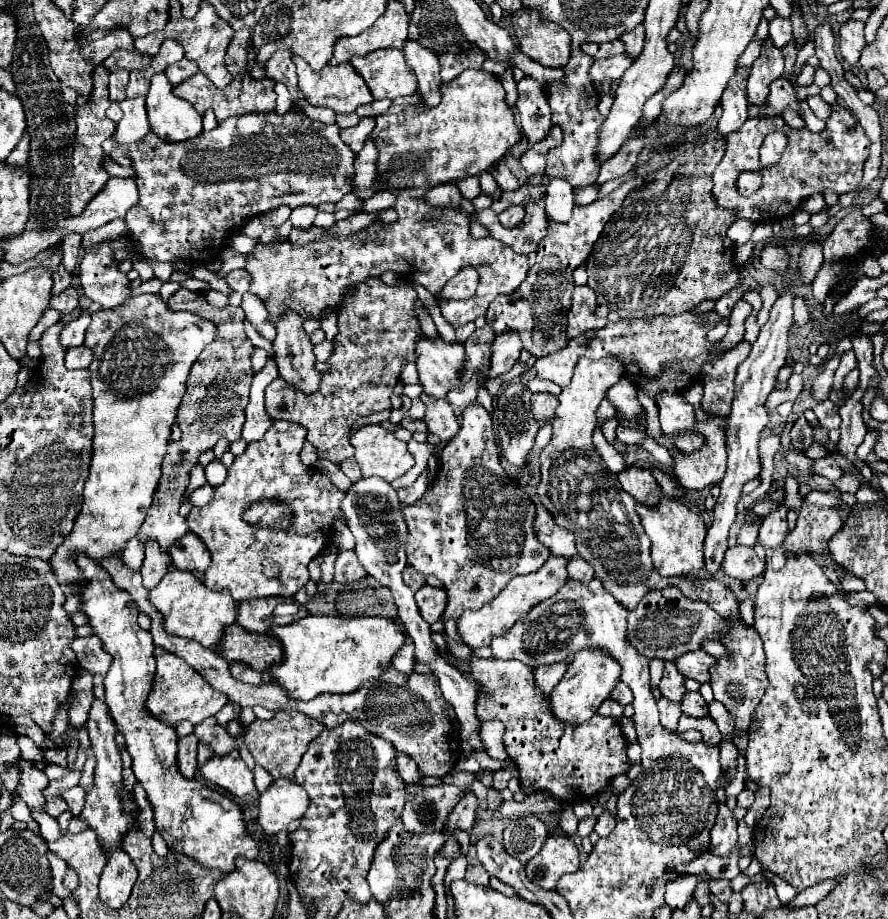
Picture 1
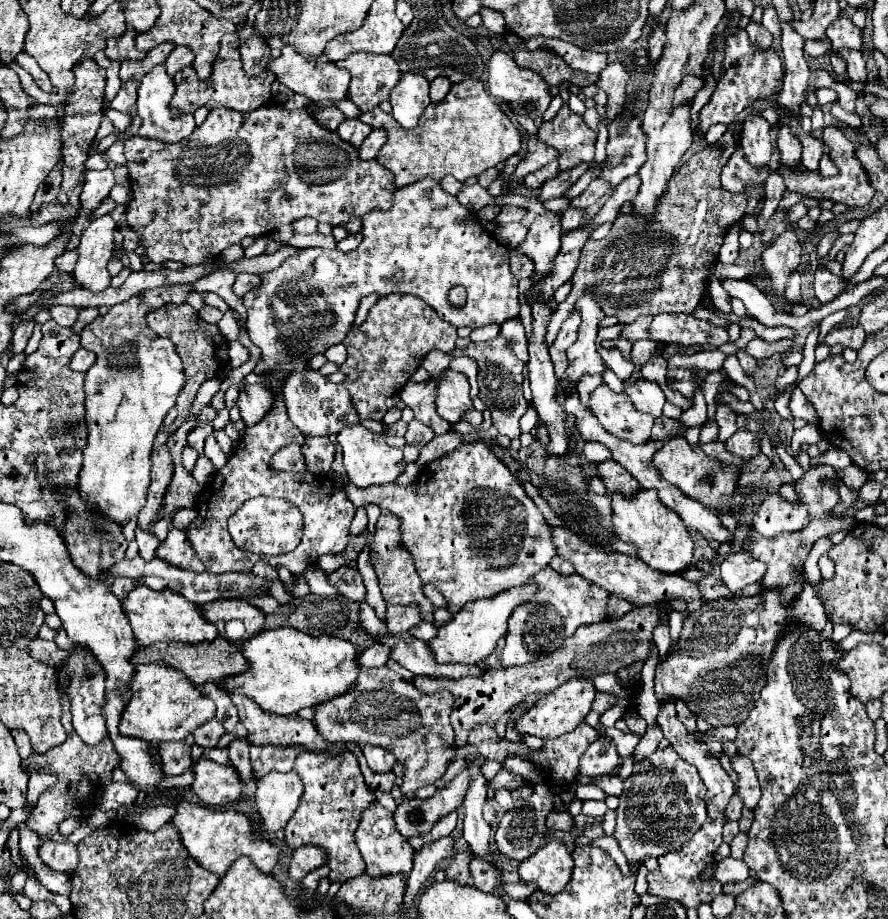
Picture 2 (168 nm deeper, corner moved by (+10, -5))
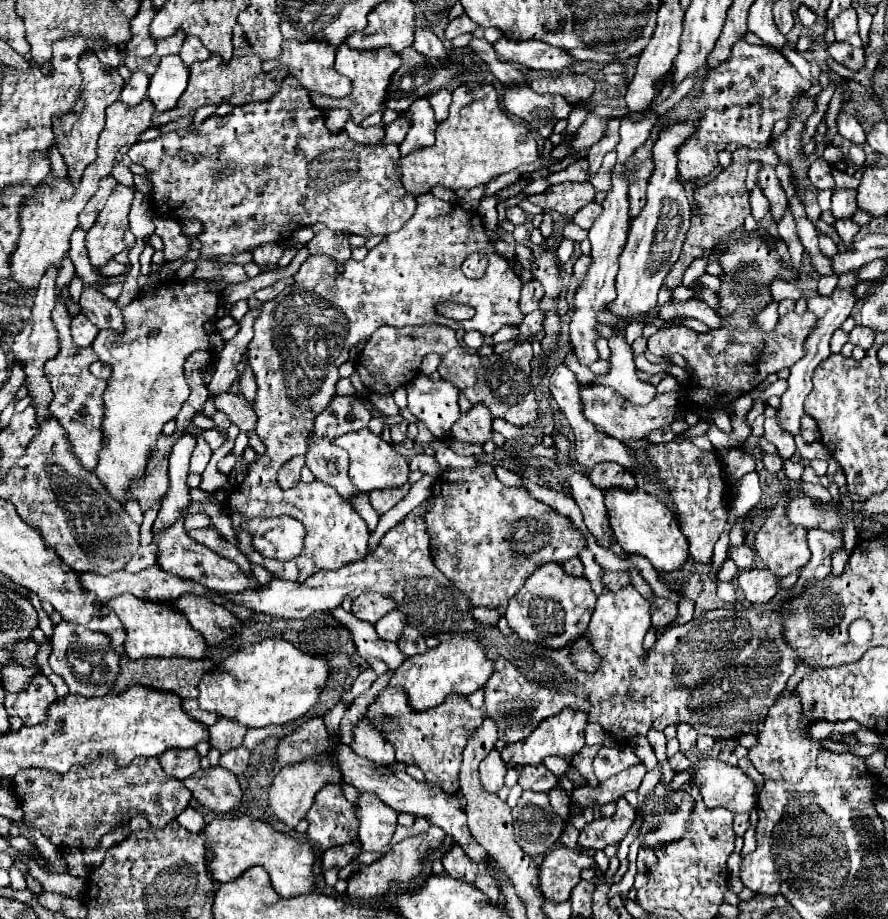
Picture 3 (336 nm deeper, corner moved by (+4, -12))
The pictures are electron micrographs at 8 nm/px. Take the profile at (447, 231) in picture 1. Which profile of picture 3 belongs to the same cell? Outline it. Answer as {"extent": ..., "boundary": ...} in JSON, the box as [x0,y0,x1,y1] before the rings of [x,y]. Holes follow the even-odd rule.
{"extent":[229,192,523,583],"boundary":[[[431,192],[417,196],[416,201],[417,207],[415,214],[403,224],[403,228],[397,230],[397,232],[393,232],[393,234],[387,234],[387,236],[383,238],[381,244],[377,244],[375,248],[369,250],[369,254],[367,254],[365,260],[357,262],[357,260],[351,258],[351,260],[339,264],[339,262],[333,260],[331,256],[309,256],[309,258],[303,262],[303,266],[299,268],[299,272],[293,276],[293,278],[295,278],[295,286],[291,286],[289,290],[283,290],[275,300],[269,300],[269,302],[261,304],[261,316],[255,320],[255,338],[253,338],[251,344],[249,344],[247,362],[249,362],[249,366],[251,366],[251,370],[253,370],[255,380],[257,380],[257,398],[255,398],[255,402],[253,402],[253,408],[255,408],[255,414],[257,414],[257,428],[255,428],[255,432],[257,432],[257,436],[261,438],[261,442],[267,446],[267,454],[265,454],[265,456],[257,456],[257,462],[253,462],[253,464],[249,466],[249,472],[247,472],[243,484],[235,486],[235,488],[229,492],[229,510],[231,510],[231,516],[229,516],[229,518],[231,518],[233,526],[239,526],[239,522],[245,522],[245,520],[255,518],[255,516],[263,516],[263,518],[265,518],[265,516],[267,516],[267,518],[291,516],[291,518],[297,518],[297,520],[305,526],[307,536],[305,536],[303,550],[301,550],[301,554],[299,554],[297,558],[287,562],[264,558],[253,548],[251,544],[251,535],[248,532],[237,530],[237,548],[245,554],[251,563],[261,563],[261,565],[271,572],[272,576],[276,579],[300,583],[300,576],[313,576],[313,574],[317,574],[317,572],[321,572],[321,570],[339,570],[341,566],[347,566],[347,564],[357,562],[357,560],[363,560],[363,558],[367,556],[367,538],[369,538],[369,530],[367,530],[365,520],[353,510],[353,506],[347,506],[347,502],[343,502],[343,500],[335,494],[335,490],[331,490],[331,486],[323,486],[321,482],[311,482],[311,484],[299,482],[299,484],[297,484],[295,488],[291,488],[291,490],[281,490],[281,488],[279,488],[279,482],[277,482],[277,472],[279,472],[279,468],[281,468],[285,462],[289,462],[293,456],[305,454],[305,452],[307,452],[307,434],[311,434],[311,430],[313,430],[313,420],[315,420],[315,416],[321,414],[321,412],[331,404],[331,400],[335,398],[335,384],[337,384],[337,380],[339,380],[339,366],[341,366],[343,362],[349,360],[349,350],[351,350],[355,344],[359,344],[361,340],[369,338],[369,336],[371,336],[377,328],[381,328],[381,326],[397,326],[397,328],[401,328],[401,326],[437,324],[437,326],[447,326],[447,328],[451,328],[451,330],[461,330],[461,328],[465,328],[465,332],[467,332],[467,330],[477,330],[477,332],[481,332],[483,336],[491,336],[491,334],[495,334],[503,324],[519,324],[519,322],[523,320],[523,314],[519,314],[519,292],[521,292],[521,286],[523,286],[523,284],[521,284],[521,280],[513,274],[509,262],[503,260],[503,258],[499,258],[499,256],[495,254],[495,248],[491,246],[489,236],[487,236],[487,232],[485,232],[483,218],[481,218],[477,212],[465,210],[465,208],[459,206],[459,204],[445,202],[445,200],[437,200]],[[479,250],[485,250],[485,252],[489,254],[489,266],[487,266],[487,272],[485,272],[485,276],[483,276],[481,280],[469,280],[469,278],[461,272],[461,264],[465,262],[465,258],[467,258],[469,254],[479,252]],[[441,300],[455,300],[455,302],[469,304],[469,306],[475,308],[477,314],[475,314],[473,320],[465,320],[465,322],[449,320],[449,318],[439,316],[439,314],[435,312],[435,306],[437,306]]]}

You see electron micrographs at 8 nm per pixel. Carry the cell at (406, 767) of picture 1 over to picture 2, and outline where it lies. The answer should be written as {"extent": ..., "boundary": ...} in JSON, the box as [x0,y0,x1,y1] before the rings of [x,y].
{"extent":[363,745,395,773],"boundary":[[[363,745],[363,755],[371,767],[371,771],[375,773],[387,773],[393,771],[395,767],[395,755],[385,751],[383,747],[373,747],[373,745]]]}

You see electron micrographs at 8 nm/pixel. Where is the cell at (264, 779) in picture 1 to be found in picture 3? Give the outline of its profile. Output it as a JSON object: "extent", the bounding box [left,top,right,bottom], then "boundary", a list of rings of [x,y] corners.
{"extent":[219,746,249,774],"boundary":[[[241,746],[239,750],[229,750],[221,754],[219,766],[225,770],[231,770],[233,774],[241,774],[247,768],[247,760],[249,760],[249,750]]]}

